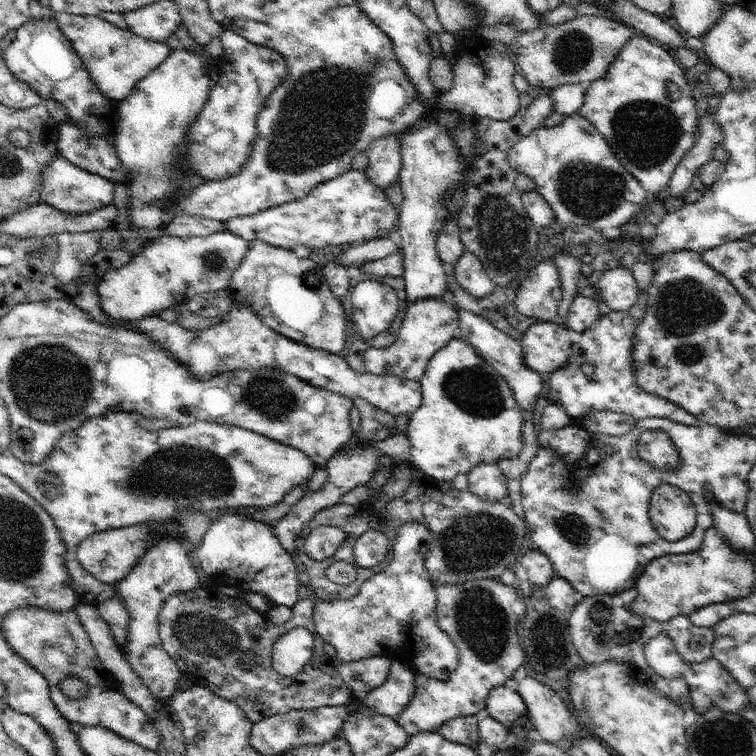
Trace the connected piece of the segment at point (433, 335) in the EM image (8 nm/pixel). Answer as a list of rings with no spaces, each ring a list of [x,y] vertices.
[[[426,298],[407,305],[407,312],[394,344],[379,349],[371,348],[365,354],[366,373],[384,376],[397,376],[401,379],[419,381],[432,360],[432,356],[446,348],[454,340],[458,330],[458,307],[446,304],[443,298]]]

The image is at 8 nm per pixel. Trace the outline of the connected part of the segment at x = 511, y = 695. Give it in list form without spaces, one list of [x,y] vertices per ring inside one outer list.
[[[505,685],[490,691],[483,714],[504,724],[506,728],[512,724],[521,724],[529,718],[526,703],[520,693]]]

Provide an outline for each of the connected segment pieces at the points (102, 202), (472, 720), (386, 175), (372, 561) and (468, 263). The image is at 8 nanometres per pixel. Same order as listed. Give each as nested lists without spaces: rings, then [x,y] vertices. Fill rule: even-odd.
[[[58,154],[50,168],[46,168],[46,172],[42,172],[42,192],[40,192],[40,203],[50,204],[56,210],[76,216],[76,214],[90,214],[94,210],[100,210],[112,203],[114,198],[115,183],[98,176],[98,174],[90,174],[82,168],[76,168],[74,164],[70,164],[62,154]]]
[[[460,716],[448,720],[438,729],[438,734],[454,744],[463,744],[468,748],[477,749],[480,744],[478,734],[479,719],[481,716]]]
[[[395,134],[377,138],[366,151],[369,163],[365,169],[366,178],[382,192],[400,178],[401,141]]]
[[[368,530],[356,540],[352,548],[354,563],[358,567],[374,568],[385,560],[390,552],[390,546],[388,537],[384,533]]]
[[[472,252],[462,254],[457,272],[460,284],[476,298],[484,298],[494,290],[495,285],[484,270],[484,265]]]

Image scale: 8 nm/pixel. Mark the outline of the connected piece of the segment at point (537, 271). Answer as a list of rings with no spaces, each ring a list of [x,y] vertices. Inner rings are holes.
[[[542,261],[520,282],[516,290],[515,305],[520,315],[535,318],[536,322],[552,322],[558,319],[557,310],[560,300],[562,300],[562,283],[558,268],[553,261]]]

